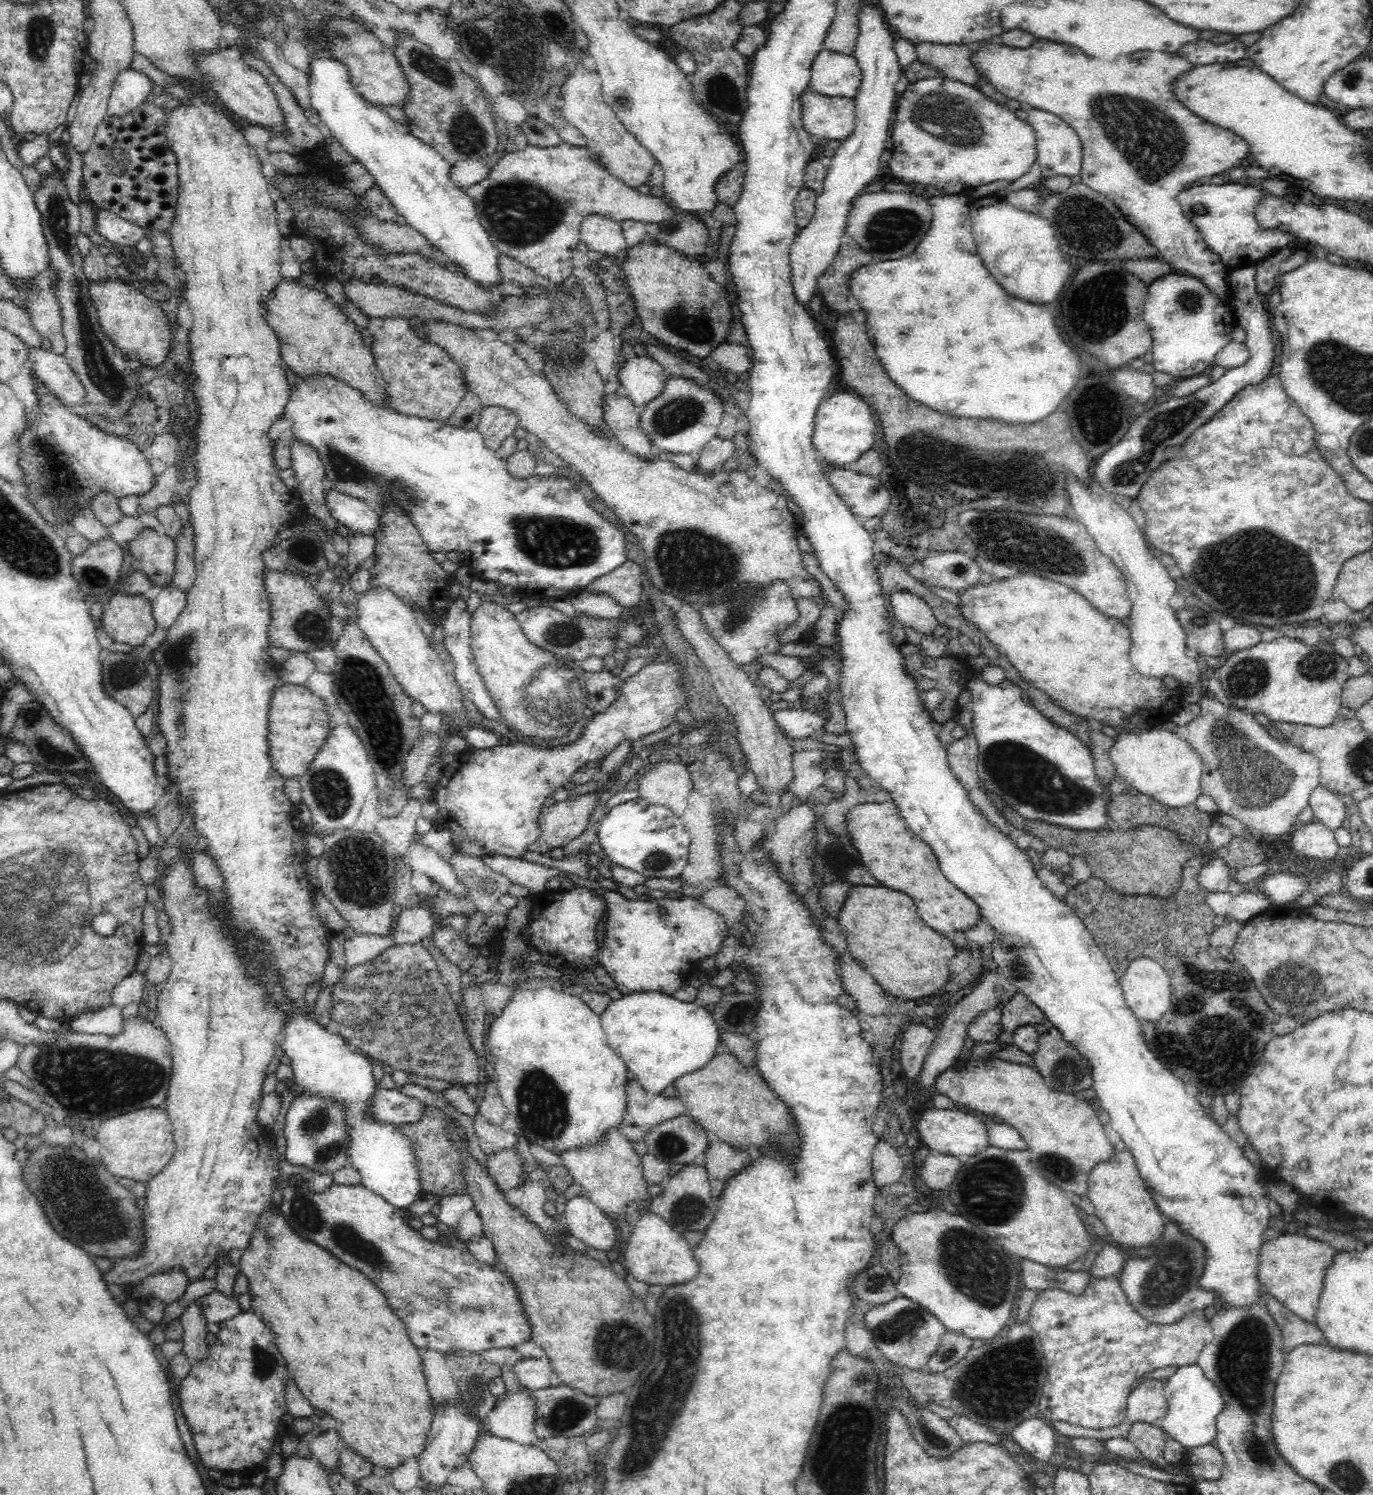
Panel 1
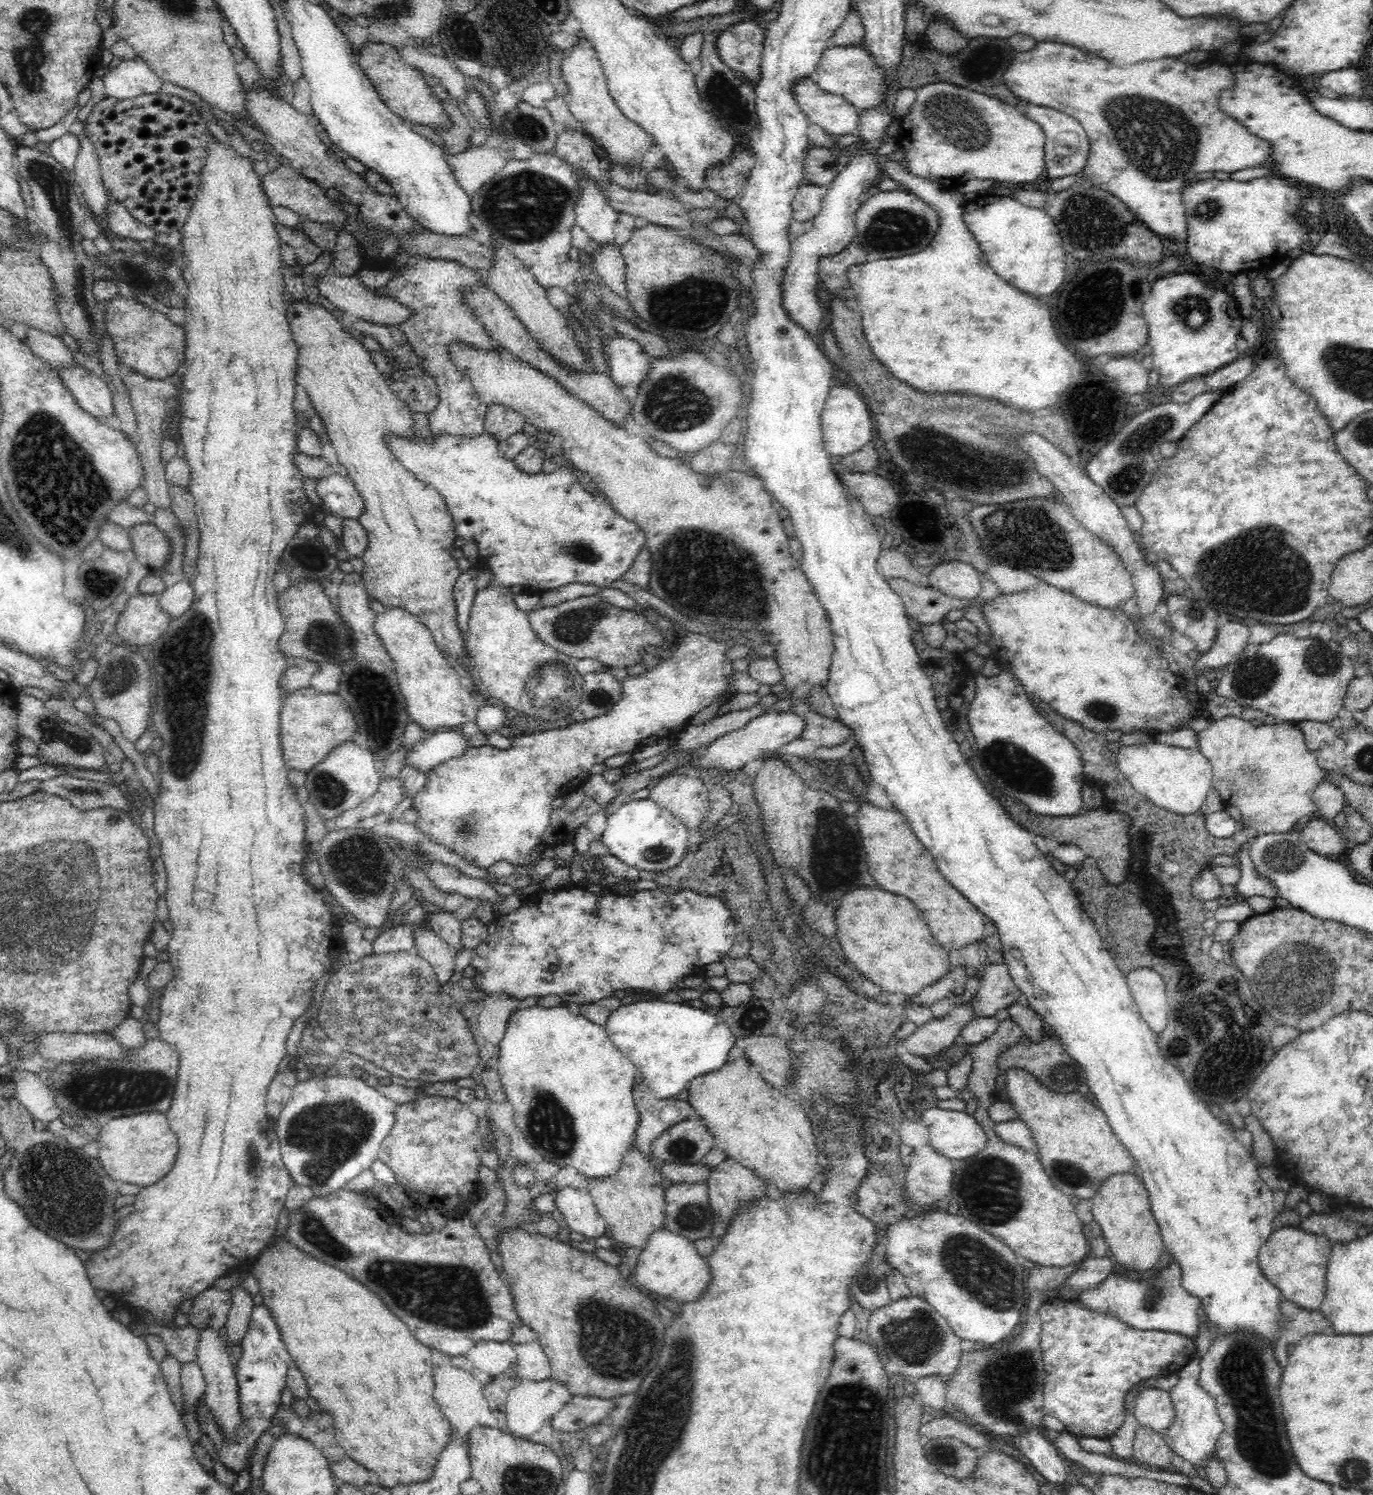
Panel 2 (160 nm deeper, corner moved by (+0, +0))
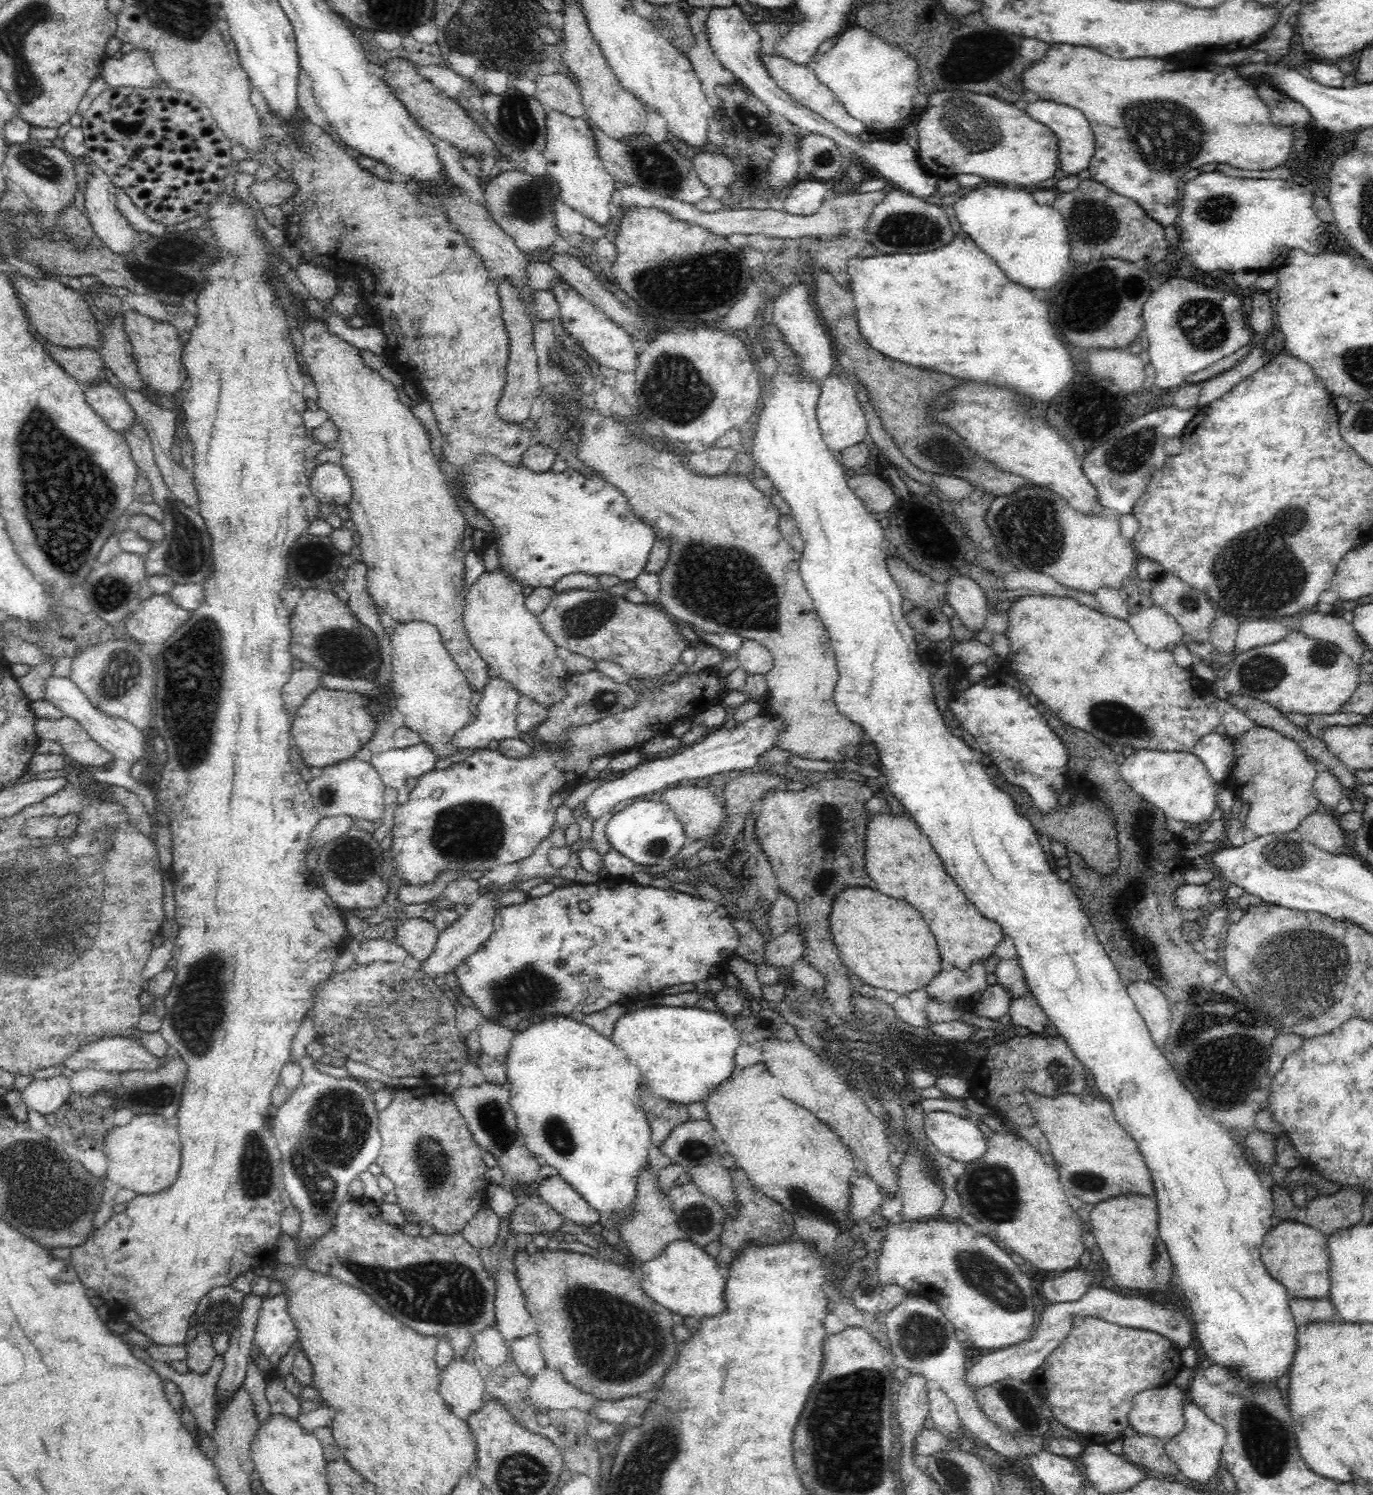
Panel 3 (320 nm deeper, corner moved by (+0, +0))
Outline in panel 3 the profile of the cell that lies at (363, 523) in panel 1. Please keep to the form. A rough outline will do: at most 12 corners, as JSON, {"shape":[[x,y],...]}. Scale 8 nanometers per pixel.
{"shape":[[339,464],[317,465],[309,478],[319,503],[347,506],[351,482]]}

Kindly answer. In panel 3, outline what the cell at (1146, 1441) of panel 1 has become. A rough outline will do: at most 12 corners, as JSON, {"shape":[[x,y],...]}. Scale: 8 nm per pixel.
{"shape":[[1150,1436],[1123,1440],[1122,1457],[1152,1472],[1178,1476],[1166,1442]]}

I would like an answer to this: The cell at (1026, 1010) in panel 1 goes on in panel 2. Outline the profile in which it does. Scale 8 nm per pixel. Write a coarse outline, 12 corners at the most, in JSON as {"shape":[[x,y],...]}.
{"shape":[[1012,1019],[970,1045],[967,1088],[986,1146],[954,1169],[959,1214],[1015,1254],[1064,1268],[1090,1254],[1039,1153],[986,1109]]}

